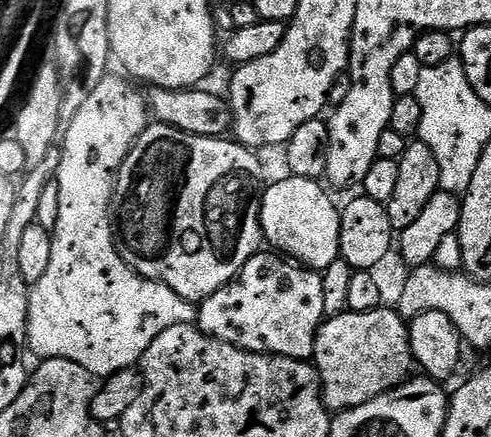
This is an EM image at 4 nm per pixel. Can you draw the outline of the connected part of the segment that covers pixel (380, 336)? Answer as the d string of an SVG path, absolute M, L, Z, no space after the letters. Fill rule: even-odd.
M380 308L360 314L344 312L328 317L319 327L313 365L319 371L323 403L328 411L352 410L408 381L410 370L413 370L408 323L404 315L395 310Z

